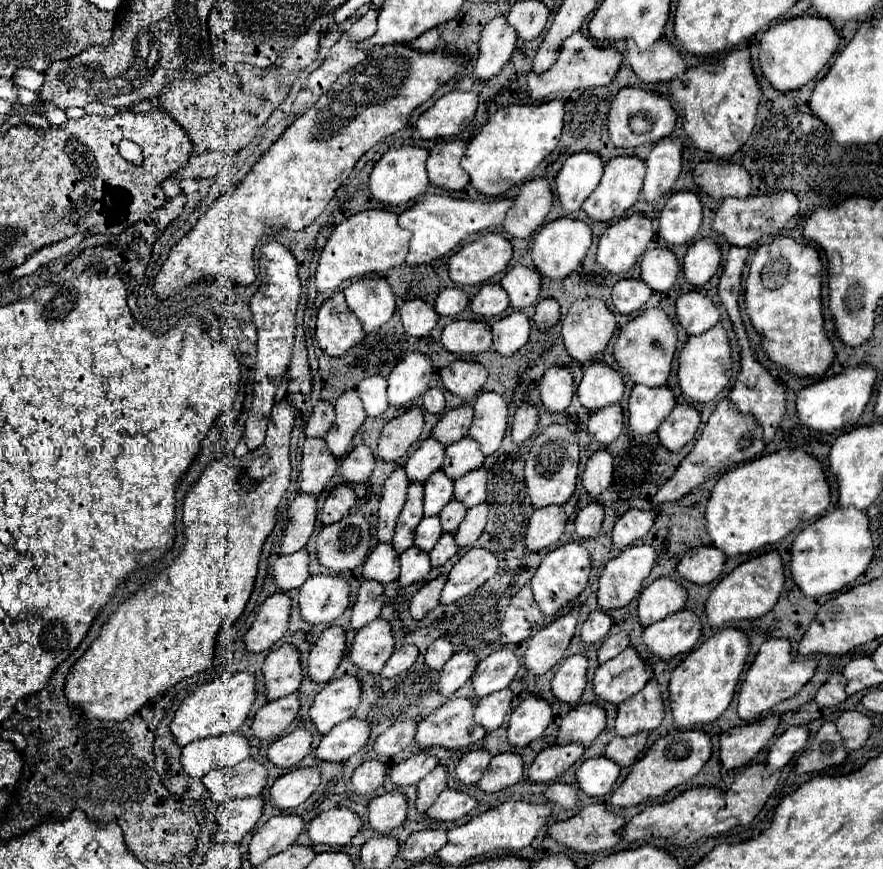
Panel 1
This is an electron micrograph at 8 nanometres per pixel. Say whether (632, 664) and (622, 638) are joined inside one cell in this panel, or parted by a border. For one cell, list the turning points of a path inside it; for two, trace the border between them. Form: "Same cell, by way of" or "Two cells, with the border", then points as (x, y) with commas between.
Two cells, with the border (599, 665), (608, 663), (608, 660), (612, 660), (612, 658), (618, 656), (620, 652), (623, 652), (626, 648), (629, 648), (629, 645), (631, 643)

